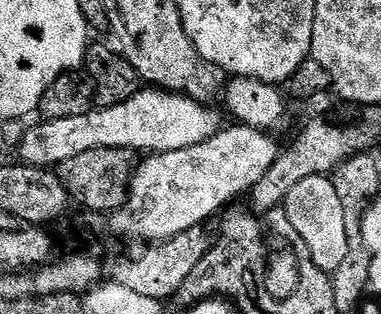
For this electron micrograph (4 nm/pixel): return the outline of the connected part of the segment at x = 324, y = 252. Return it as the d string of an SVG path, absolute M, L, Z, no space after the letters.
M313 174L288 192L284 203L288 220L292 220L292 228L300 232L305 253L328 275L334 275L336 268L344 264L344 256L348 256L348 228L344 228L344 204L340 204L340 196L336 196L336 188L329 177Z

